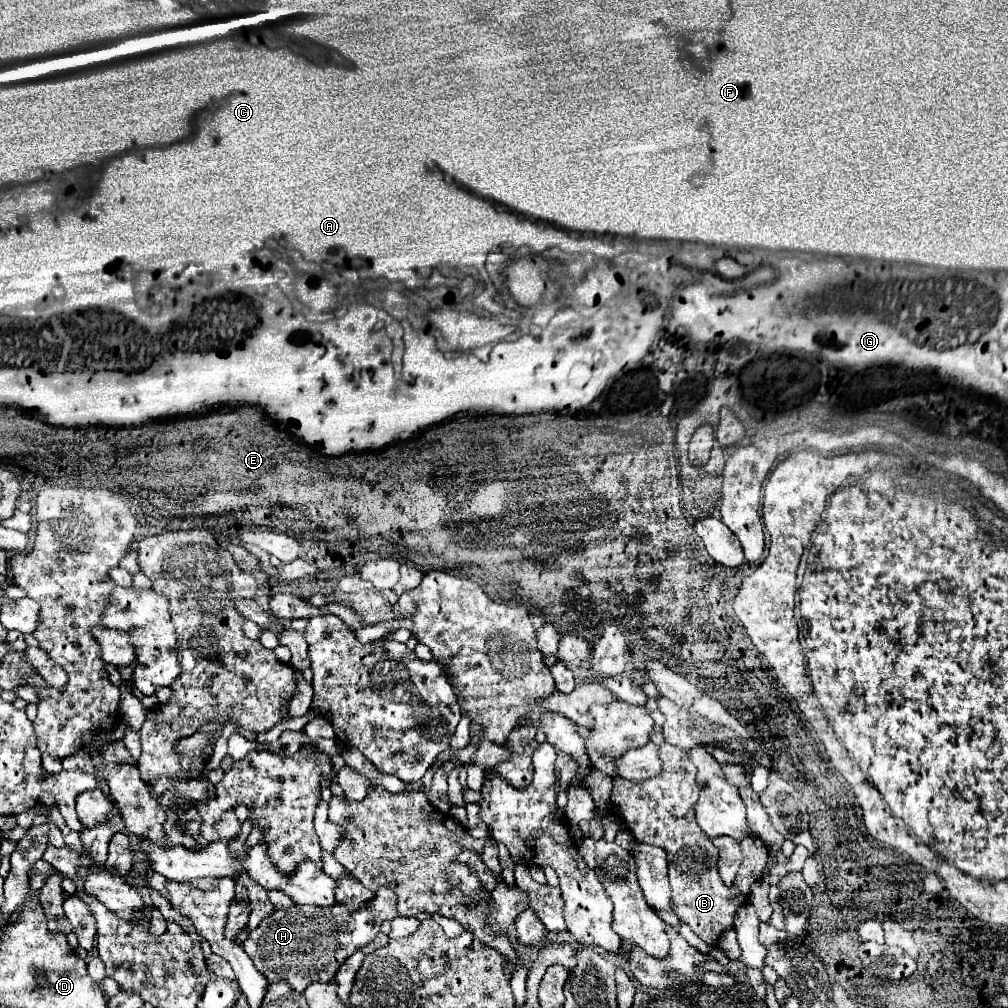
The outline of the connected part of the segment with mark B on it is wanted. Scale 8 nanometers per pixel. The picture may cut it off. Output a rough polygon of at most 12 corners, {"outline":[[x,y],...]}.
{"outline":[[658,748],[660,776],[616,778],[614,814],[666,850],[672,910],[716,944],[766,866],[740,842],[734,884],[696,822],[688,752]]}

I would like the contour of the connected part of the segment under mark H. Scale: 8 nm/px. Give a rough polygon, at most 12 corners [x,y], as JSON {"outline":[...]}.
{"outline":[[382,886],[358,912],[276,910],[244,952],[304,992],[398,916]]}

